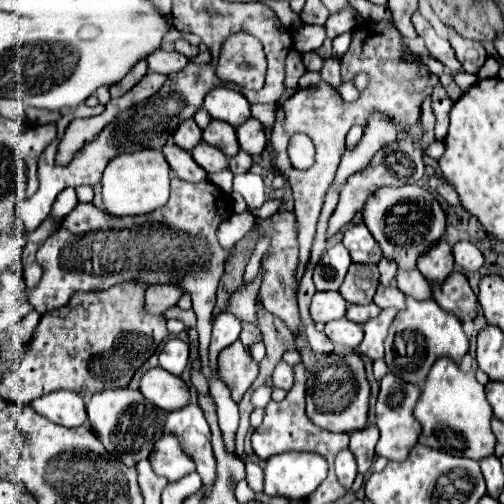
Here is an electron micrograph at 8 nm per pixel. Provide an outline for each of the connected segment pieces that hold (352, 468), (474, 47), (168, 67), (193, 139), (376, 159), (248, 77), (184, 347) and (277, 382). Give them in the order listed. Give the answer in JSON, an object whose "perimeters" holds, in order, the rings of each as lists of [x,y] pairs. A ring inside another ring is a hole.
{"perimeters":[[[[343,448],[343,452],[337,452],[337,456],[335,456],[335,474],[345,488],[351,488],[351,484],[357,476],[357,464],[351,454],[353,452],[349,448]]],[[[427,12],[427,18],[431,20],[431,24],[433,24],[439,32],[443,32],[443,34],[447,36],[447,40],[451,42],[451,46],[453,46],[453,50],[455,50],[455,54],[457,54],[457,60],[463,64],[463,70],[469,72],[469,74],[477,74],[479,68],[483,66],[485,58],[487,58],[485,48],[483,48],[479,42],[471,42],[471,40],[461,38],[459,34],[455,34],[453,28],[441,24],[431,12]]],[[[157,50],[153,54],[147,56],[147,64],[151,72],[159,72],[159,74],[171,74],[171,72],[179,72],[181,68],[185,68],[189,60],[175,52],[175,50]]],[[[193,118],[183,120],[177,126],[177,132],[173,132],[173,140],[179,148],[185,148],[185,150],[191,152],[191,148],[201,140],[201,128],[195,124]]],[[[405,134],[401,138],[397,138],[391,144],[385,144],[369,162],[367,168],[363,168],[361,172],[355,172],[353,176],[347,178],[345,186],[341,188],[341,196],[339,196],[339,204],[335,208],[335,212],[329,218],[329,226],[327,226],[327,236],[333,236],[335,232],[339,232],[345,224],[349,224],[353,220],[353,216],[363,208],[365,200],[381,186],[405,186],[405,184],[415,184],[421,176],[423,176],[425,164],[423,164],[423,146],[419,144],[419,140],[413,134]]],[[[239,32],[239,34],[233,34],[229,36],[223,46],[221,46],[221,56],[219,56],[219,62],[217,62],[217,76],[225,82],[233,82],[241,88],[249,88],[249,90],[261,90],[263,88],[263,82],[265,82],[267,60],[265,52],[263,52],[263,46],[261,42],[251,36],[251,34],[245,34],[245,32]],[[243,62],[249,64],[249,70],[243,68]]],[[[179,338],[167,340],[159,352],[159,364],[167,372],[179,376],[189,364],[189,344]]],[[[279,362],[275,366],[275,372],[273,372],[273,386],[289,390],[289,388],[293,388],[293,382],[295,382],[293,368],[289,364],[285,364],[285,362]]]]}

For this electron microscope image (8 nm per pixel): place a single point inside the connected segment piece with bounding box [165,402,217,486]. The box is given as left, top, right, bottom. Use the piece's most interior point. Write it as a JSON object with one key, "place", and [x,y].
{"place":[189,425]}

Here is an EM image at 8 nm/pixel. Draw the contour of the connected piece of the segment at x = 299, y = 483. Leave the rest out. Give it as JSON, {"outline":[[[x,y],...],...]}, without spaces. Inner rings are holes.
{"outline":[[[285,452],[271,456],[265,464],[267,496],[303,500],[327,478],[327,462],[319,454]]]}

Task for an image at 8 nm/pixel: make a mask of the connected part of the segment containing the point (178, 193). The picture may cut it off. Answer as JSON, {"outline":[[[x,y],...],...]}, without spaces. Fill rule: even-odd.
{"outline":[[[173,178],[169,202],[145,216],[115,218],[97,210],[93,204],[77,204],[77,208],[65,216],[61,232],[51,234],[37,250],[37,262],[43,268],[43,276],[35,288],[25,290],[25,298],[35,312],[43,314],[67,304],[73,292],[107,290],[121,284],[123,272],[115,272],[115,266],[111,264],[113,260],[107,258],[139,260],[139,268],[129,266],[125,272],[139,276],[139,280],[145,284],[175,282],[191,294],[193,310],[197,314],[195,328],[199,332],[199,348],[205,348],[211,340],[211,310],[215,304],[215,290],[219,276],[223,274],[223,262],[229,256],[229,252],[219,246],[215,232],[227,216],[225,192],[221,192],[209,180],[185,182]],[[169,268],[175,270],[177,276],[169,274]]]}

